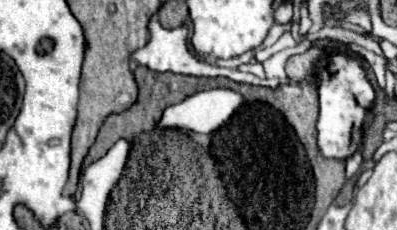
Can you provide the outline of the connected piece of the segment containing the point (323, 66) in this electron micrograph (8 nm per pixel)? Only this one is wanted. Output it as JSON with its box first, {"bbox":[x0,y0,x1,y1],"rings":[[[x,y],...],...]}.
{"bbox":[317,54,375,160],"rings":[[[325,54],[325,58],[317,64],[317,78],[319,78],[319,120],[317,120],[319,150],[325,158],[345,160],[357,150],[365,112],[371,108],[375,90],[365,78],[359,56]]]}

